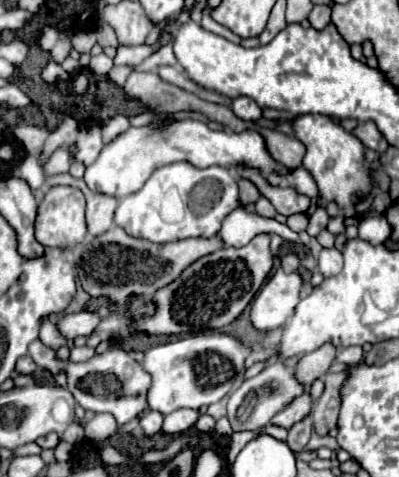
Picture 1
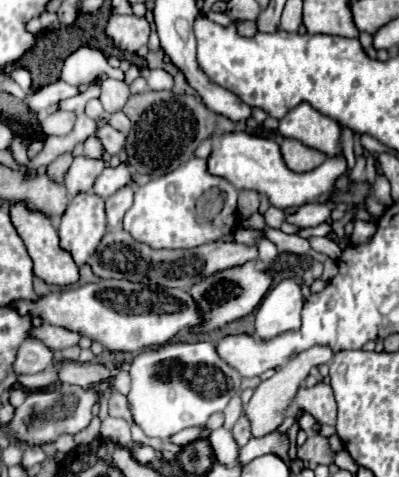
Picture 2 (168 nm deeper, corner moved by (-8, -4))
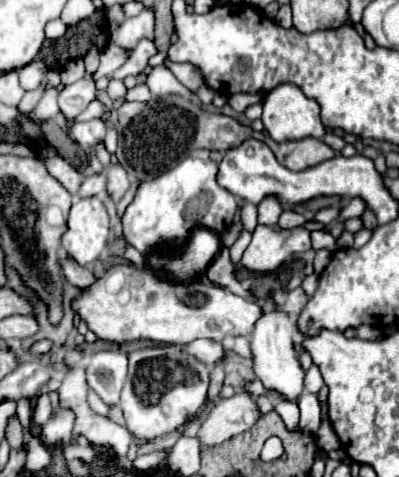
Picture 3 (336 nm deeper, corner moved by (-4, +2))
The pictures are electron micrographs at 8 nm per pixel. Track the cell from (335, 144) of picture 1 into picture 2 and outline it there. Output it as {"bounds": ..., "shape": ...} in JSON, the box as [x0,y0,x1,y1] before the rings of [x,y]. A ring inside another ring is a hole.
{"bounds":[280,102,342,158],"shape":[[[302,102],[280,120],[280,134],[300,140],[304,146],[324,152],[328,158],[342,154],[342,128],[336,120],[320,114],[310,104]]]}

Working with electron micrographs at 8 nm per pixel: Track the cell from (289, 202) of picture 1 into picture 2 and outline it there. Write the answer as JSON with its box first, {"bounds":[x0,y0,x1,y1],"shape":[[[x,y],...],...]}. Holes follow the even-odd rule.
{"bounds":[286,202,332,228],"shape":[[[312,202],[312,204],[302,204],[300,208],[296,208],[296,212],[286,216],[286,222],[298,226],[298,228],[306,228],[306,226],[318,226],[322,222],[326,222],[330,218],[330,210],[332,206],[328,204],[320,204],[320,202]]]}

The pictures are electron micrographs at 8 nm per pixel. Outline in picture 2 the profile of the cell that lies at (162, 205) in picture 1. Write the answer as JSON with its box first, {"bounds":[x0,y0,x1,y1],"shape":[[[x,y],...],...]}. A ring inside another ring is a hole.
{"bounds":[124,158,238,248],"shape":[[[192,158],[176,172],[168,172],[134,190],[134,204],[124,216],[124,230],[150,248],[196,248],[230,234],[236,226],[238,190],[206,170],[206,160]]]}

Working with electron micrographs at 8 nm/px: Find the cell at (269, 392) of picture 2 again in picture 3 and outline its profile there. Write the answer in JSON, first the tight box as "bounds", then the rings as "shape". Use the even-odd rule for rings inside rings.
{"bounds":[198,392,258,446],"shape":[[[246,392],[234,394],[232,398],[222,398],[210,408],[204,424],[198,430],[200,446],[220,446],[232,436],[250,430],[258,418],[258,406]]]}

